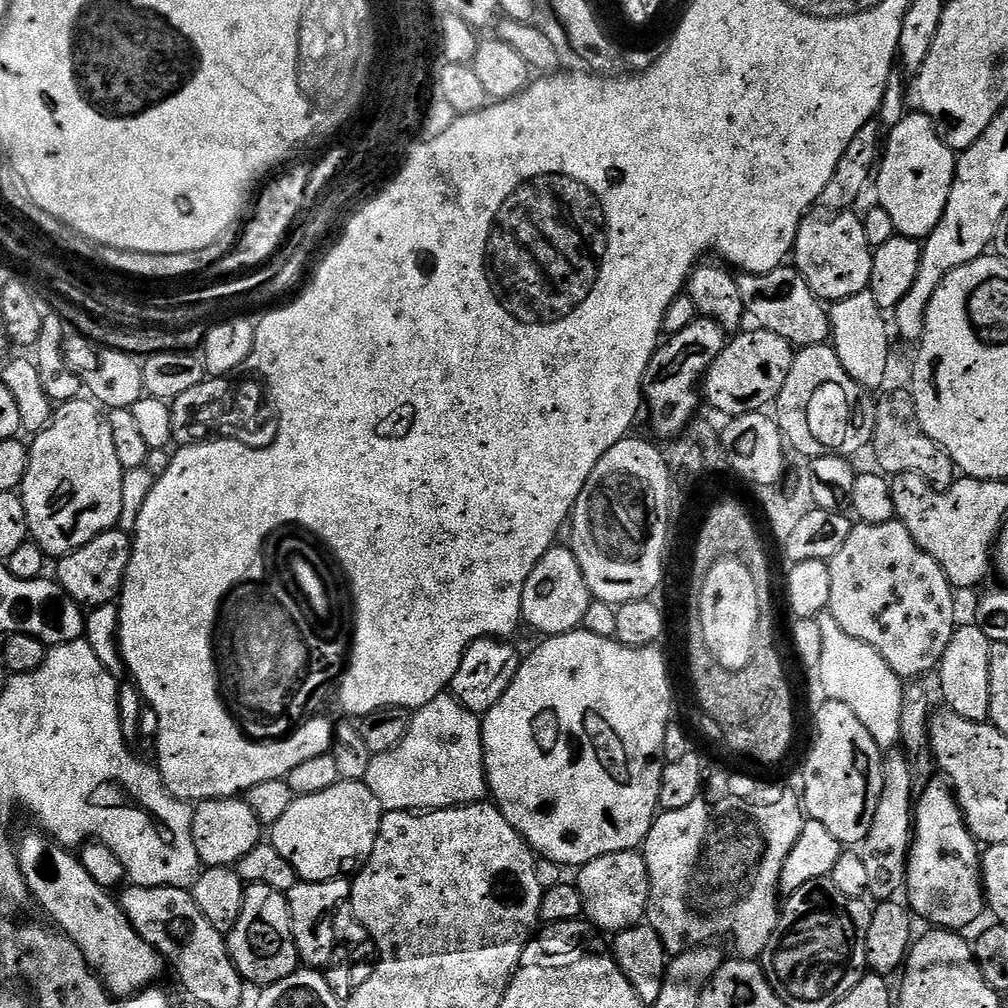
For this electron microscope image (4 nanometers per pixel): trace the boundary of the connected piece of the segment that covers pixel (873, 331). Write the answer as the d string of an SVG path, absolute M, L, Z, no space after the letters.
M871 290L859 292L845 300L837 300L830 308L830 347L838 354L838 362L842 362L842 370L846 370L846 374L850 374L850 378L854 378L854 382L858 382L858 386L865 390L880 390L882 378L885 377L886 362L890 353L890 347L888 347L890 324L889 321L888 324L884 321L884 316L885 313L878 306L878 302L874 302L874 294Z

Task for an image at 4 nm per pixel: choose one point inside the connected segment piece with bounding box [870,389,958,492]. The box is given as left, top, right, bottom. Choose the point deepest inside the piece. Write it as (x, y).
(900, 445)

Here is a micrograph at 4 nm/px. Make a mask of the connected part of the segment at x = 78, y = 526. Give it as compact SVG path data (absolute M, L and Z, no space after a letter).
M66 400L53 411L52 421L31 437L26 474L18 489L26 506L28 535L45 557L69 556L74 550L86 546L86 542L98 538L98 534L109 532L119 525L122 514L122 478L125 471L114 451L114 434L110 434L108 417L95 400Z

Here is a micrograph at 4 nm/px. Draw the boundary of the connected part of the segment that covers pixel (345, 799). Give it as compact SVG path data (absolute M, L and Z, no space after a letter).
M341 780L330 790L322 790L322 794L306 794L293 799L290 810L278 818L278 822L271 825L270 843L294 866L297 877L301 881L322 882L323 880L339 880L355 873L364 861L370 858L374 850L374 842L378 838L378 826L382 809L378 798L370 794L370 790L363 780Z

